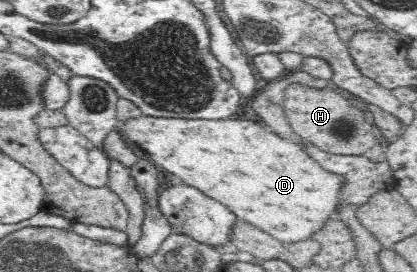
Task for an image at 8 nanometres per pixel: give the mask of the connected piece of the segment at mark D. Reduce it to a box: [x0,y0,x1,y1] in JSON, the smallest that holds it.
[117,116,343,243]

